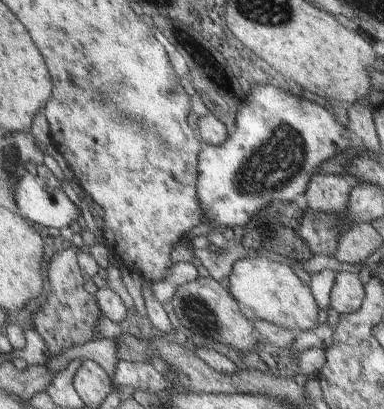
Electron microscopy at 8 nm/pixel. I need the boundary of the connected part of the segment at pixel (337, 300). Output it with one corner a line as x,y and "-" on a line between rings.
339,272
329,294
330,307
339,315
350,314
359,309
364,296
364,290
359,283
357,274

